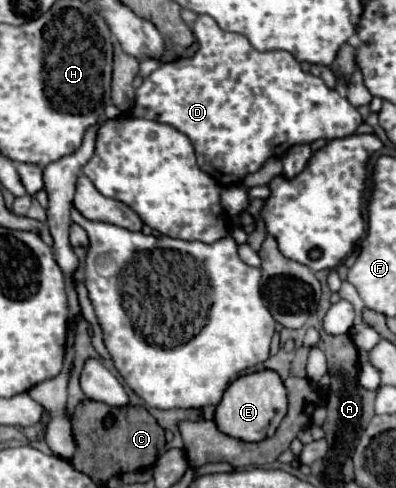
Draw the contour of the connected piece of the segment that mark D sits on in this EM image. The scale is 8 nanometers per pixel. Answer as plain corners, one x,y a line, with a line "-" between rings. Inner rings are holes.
199,16
193,24
193,34
199,36
197,42
199,42
199,50
195,52
193,58
183,58
183,60
175,60
175,62
169,62
169,64
161,64
161,68
157,68
151,76
147,76
143,80
143,84
135,90
137,98
135,98
135,108
131,112
131,116
137,116
137,118
149,118
149,120
155,120
155,122
163,122
163,124
169,124
173,126
175,130
179,130
181,134
185,134
193,148
195,148
195,154
197,154
197,164
203,172
207,172
213,180
217,180
221,186
229,186
229,184
235,184
235,182
241,182
241,178
245,178
247,172
257,172
261,168
261,164
271,158
271,156
277,156
281,158
291,146
295,144
305,144
305,142
315,142
319,138
325,138
325,140
331,140
331,138
341,138
341,136
349,136
357,130
357,126
363,122
361,120
361,114
357,112
357,108
353,108
349,104
349,100
345,96
341,96
337,90
329,90
325,86
325,82
309,72
303,72
301,70
301,64
289,54
289,52
283,52
283,50
275,50
275,52
257,52
249,40
241,34
233,34
233,32
225,32
217,26
217,22
211,18
211,16

